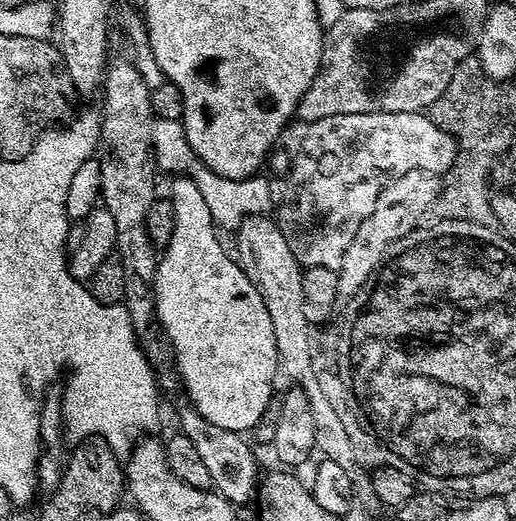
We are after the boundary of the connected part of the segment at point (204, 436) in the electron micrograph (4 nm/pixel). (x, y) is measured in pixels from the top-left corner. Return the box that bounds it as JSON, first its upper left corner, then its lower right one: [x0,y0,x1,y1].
[178,405,260,505]

